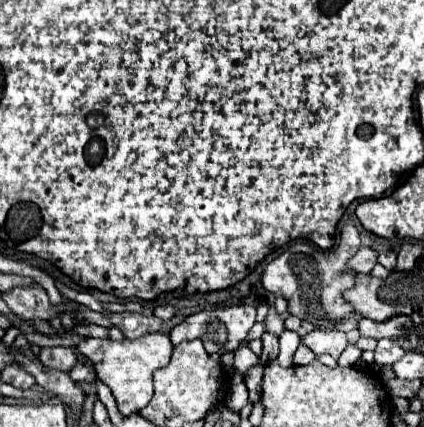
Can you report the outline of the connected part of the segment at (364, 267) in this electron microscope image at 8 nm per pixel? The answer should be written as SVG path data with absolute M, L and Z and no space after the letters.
M361 247L355 253L355 257L349 259L347 269L355 271L355 273L369 273L375 263L377 263L377 253L373 249L369 249L369 247Z

